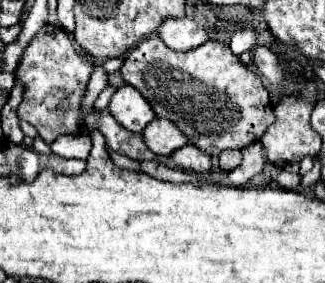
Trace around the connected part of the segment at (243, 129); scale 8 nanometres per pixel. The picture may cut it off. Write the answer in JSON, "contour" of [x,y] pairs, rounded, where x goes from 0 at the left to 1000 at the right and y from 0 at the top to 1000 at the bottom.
{"contour":[[[465,124],[397,180],[372,237],[372,265],[397,300],[422,307],[440,343],[452,343],[483,413],[508,413],[545,435],[551,456],[575,470],[588,505],[612,512],[625,534],[637,534],[637,548],[674,548],[686,527],[748,527],[766,505],[797,498],[809,463],[846,428],[828,329],[809,307],[797,265],[754,237],[735,201],[674,145],[637,145],[625,166],[557,187],[520,173],[489,124]]]}

